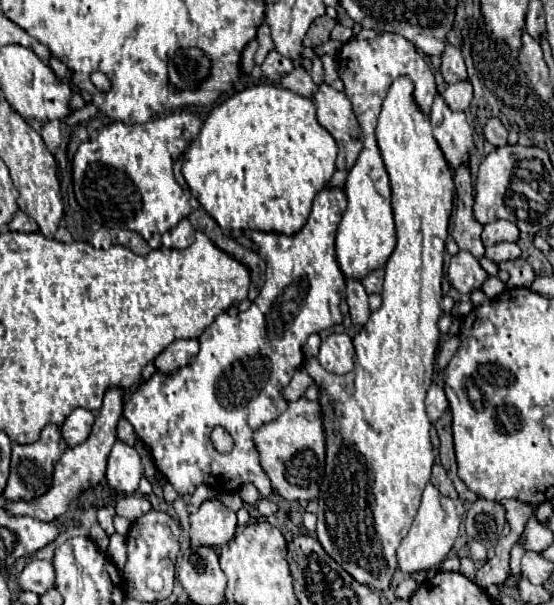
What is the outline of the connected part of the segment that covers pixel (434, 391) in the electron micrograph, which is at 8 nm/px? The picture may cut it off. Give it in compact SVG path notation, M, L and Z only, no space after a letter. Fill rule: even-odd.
M435 384L429 388L427 398L425 398L425 404L427 404L427 414L429 414L429 420L431 420L431 422L439 420L441 414L443 414L443 412L447 410L447 406L449 406L443 388L439 388L439 386L435 386Z

